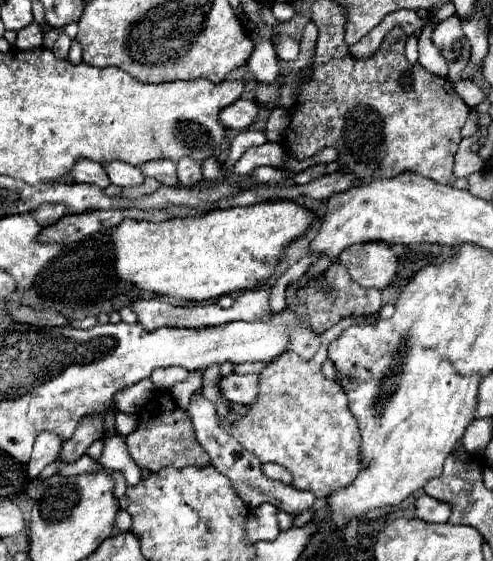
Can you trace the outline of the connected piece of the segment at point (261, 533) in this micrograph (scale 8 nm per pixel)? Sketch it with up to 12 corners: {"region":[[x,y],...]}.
{"region":[[260,504],[246,520],[246,542],[280,534],[276,506]]}

